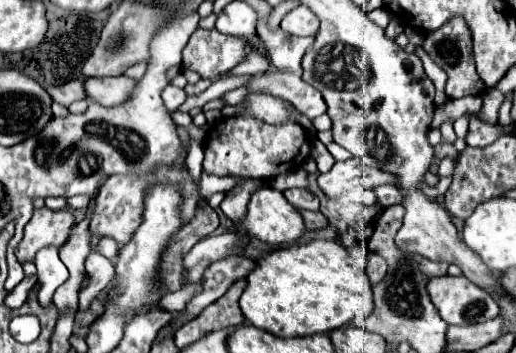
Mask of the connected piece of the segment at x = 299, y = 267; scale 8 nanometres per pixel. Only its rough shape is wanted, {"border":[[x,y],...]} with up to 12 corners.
{"border":[[336,241],[258,259],[240,307],[276,337],[366,319],[366,269]]}

